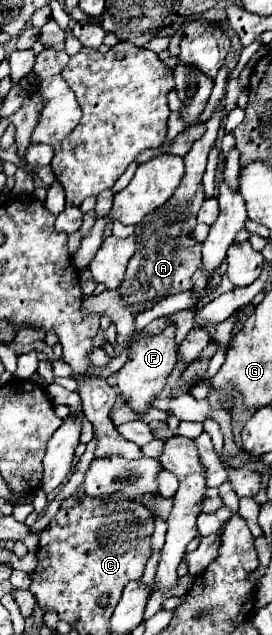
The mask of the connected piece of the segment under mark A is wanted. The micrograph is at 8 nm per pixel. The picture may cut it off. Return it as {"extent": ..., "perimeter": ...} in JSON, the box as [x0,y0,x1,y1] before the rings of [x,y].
{"extent":[120,104,222,314],"perimeter":[[[222,104],[216,106],[212,118],[206,122],[206,130],[202,138],[196,140],[192,150],[184,156],[186,172],[174,196],[166,204],[162,204],[162,208],[156,208],[154,212],[150,212],[150,216],[146,216],[142,224],[138,224],[138,228],[142,228],[142,234],[138,236],[138,252],[134,260],[130,260],[126,278],[120,286],[120,294],[126,304],[132,304],[134,314],[150,310],[154,304],[158,304],[166,296],[190,290],[194,272],[202,268],[202,256],[200,256],[202,246],[194,240],[192,230],[196,228],[196,214],[202,202],[206,200],[202,176],[206,170],[208,150],[216,142],[220,120],[222,120]]]}

